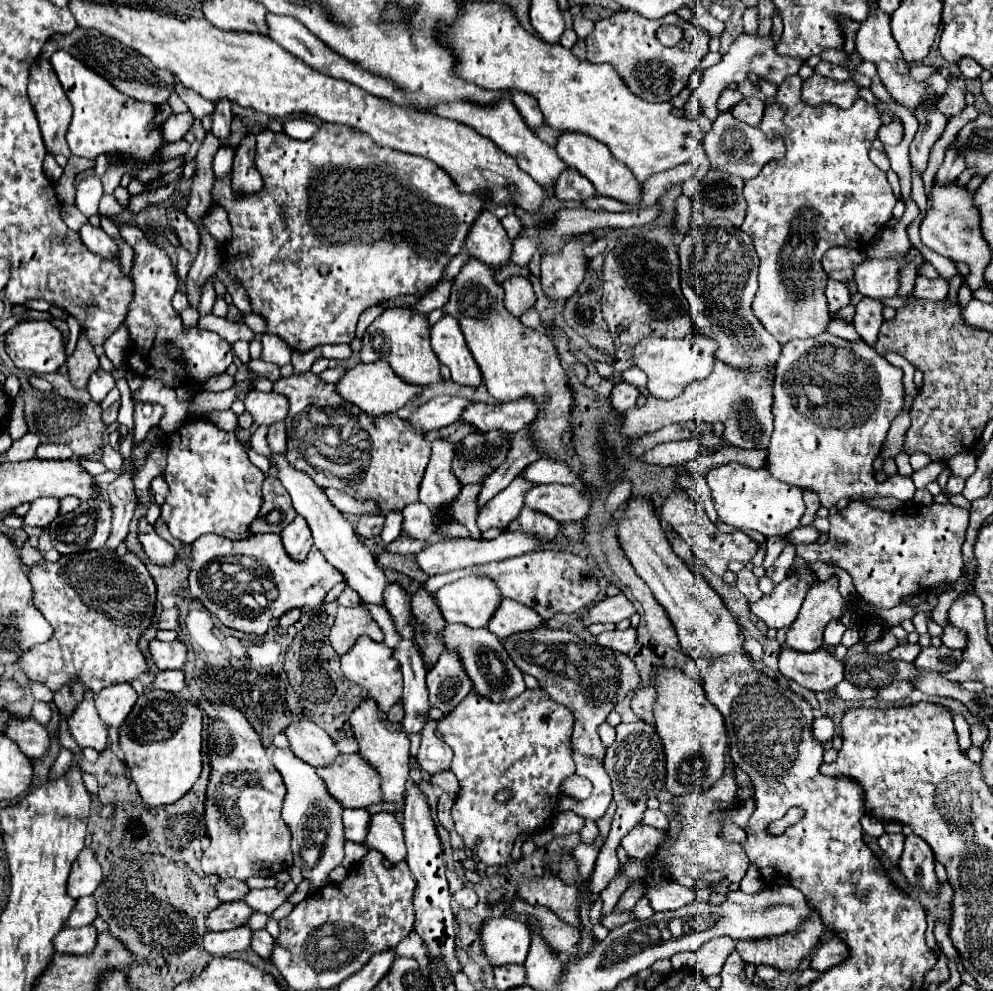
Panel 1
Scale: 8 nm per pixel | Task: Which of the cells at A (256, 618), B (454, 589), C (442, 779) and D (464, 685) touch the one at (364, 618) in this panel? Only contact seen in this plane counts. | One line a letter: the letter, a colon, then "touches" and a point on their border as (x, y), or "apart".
A: apart
B: apart
C: apart
D: apart

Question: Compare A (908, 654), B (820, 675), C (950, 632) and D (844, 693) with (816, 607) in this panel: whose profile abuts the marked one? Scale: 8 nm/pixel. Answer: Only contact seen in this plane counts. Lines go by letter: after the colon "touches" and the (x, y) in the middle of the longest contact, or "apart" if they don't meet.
A: apart
B: touches (800, 650)
C: apart
D: apart

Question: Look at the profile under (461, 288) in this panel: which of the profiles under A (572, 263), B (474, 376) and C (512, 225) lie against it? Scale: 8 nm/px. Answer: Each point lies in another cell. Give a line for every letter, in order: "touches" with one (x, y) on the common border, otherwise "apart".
A: apart
B: touches (467, 344)
C: apart

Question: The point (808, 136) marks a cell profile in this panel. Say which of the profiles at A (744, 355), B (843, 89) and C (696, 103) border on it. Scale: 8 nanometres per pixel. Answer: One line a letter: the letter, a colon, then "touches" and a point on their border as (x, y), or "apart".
A: touches (757, 287)
B: touches (824, 102)
C: touches (787, 77)

